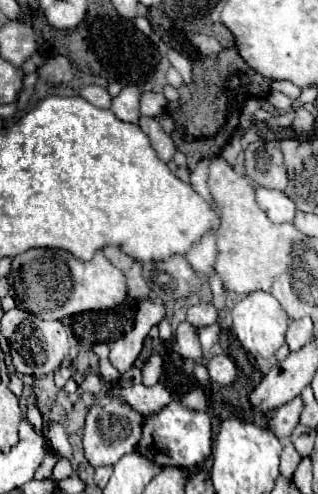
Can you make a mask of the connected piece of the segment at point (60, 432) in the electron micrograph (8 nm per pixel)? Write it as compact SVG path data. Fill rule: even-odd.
M49 422L49 440L51 440L51 446L59 452L61 458L73 460L71 444L69 444L67 434L65 434L65 430L63 430L61 424L57 424L57 422Z

